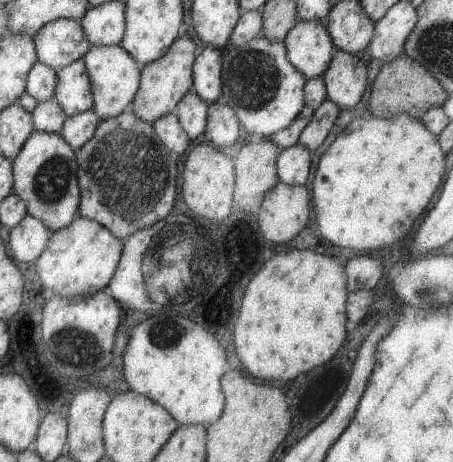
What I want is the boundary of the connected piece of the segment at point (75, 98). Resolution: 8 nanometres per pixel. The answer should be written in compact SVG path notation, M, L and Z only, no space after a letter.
M83 58L62 67L57 77L54 97L68 117L93 108L92 83Z

